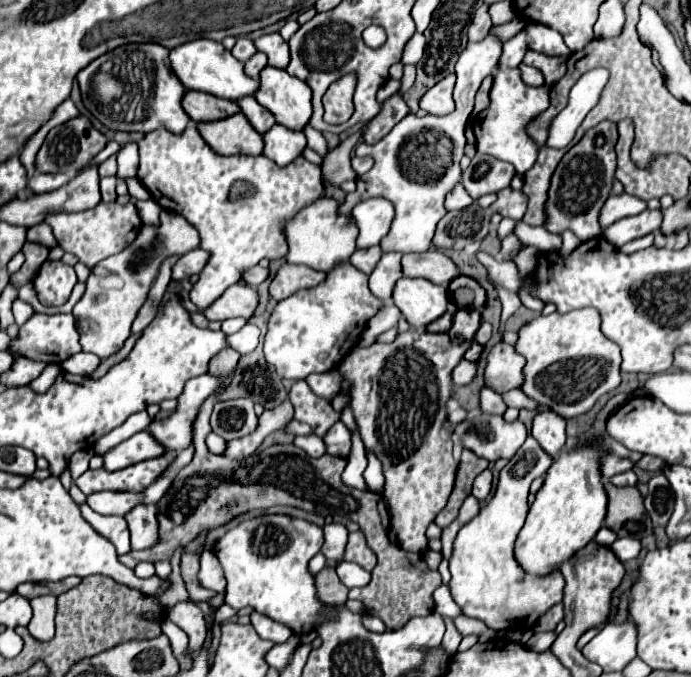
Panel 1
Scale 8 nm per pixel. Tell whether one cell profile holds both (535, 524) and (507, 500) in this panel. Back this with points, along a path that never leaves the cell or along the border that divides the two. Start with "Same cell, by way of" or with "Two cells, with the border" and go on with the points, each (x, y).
Two cells, with the border (529, 507), (528, 516), (526, 517), (524, 526), (518, 533), (518, 538), (515, 542), (514, 553), (516, 554), (517, 559)

